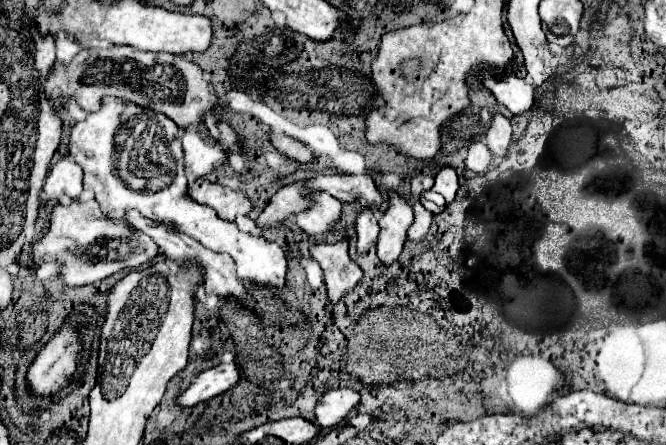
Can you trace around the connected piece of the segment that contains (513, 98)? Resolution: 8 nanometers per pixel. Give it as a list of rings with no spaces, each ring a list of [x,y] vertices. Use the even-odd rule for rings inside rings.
[[[506,75],[506,77],[496,79],[496,81],[492,77],[488,77],[484,81],[484,87],[490,89],[494,93],[494,97],[504,107],[508,107],[508,111],[512,111],[514,115],[528,113],[536,103],[534,85],[528,83],[526,79],[516,77],[516,75]]]

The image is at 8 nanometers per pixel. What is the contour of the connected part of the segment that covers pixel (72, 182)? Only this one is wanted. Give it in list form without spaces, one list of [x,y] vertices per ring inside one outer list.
[[[66,157],[52,165],[42,191],[48,195],[48,199],[68,205],[80,197],[82,179],[84,179],[84,175],[82,175],[80,165],[76,165],[74,159]]]

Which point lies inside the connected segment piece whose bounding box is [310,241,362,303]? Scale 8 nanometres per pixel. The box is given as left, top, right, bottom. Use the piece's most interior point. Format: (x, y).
(342, 274)

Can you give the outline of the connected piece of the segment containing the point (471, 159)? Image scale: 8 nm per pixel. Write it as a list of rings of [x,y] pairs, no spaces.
[[[478,141],[478,143],[472,143],[468,147],[468,157],[466,157],[466,167],[474,173],[486,173],[494,163],[494,155],[490,153],[490,149]]]

